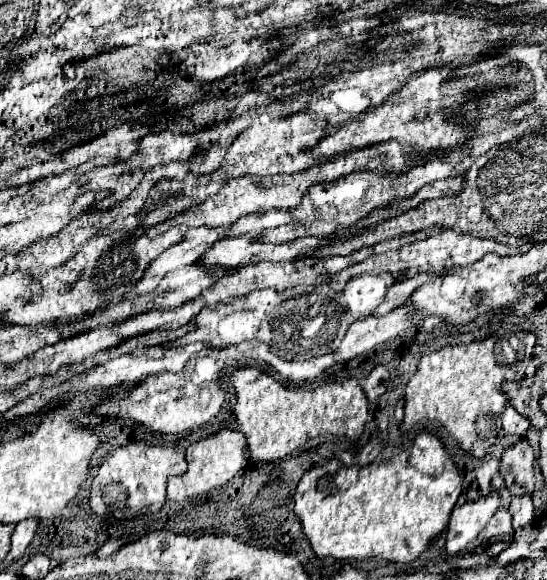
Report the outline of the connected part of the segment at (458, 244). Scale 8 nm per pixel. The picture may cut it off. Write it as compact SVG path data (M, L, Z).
M445 229L429 239L423 239L423 241L417 241L417 243L409 243L401 249L395 249L395 251L385 251L381 255L371 255L367 257L365 261L357 263L357 265L351 265L347 269L343 269L341 273L337 273L335 277L327 279L331 283L333 289L343 289L343 285L355 277L355 275L365 275L365 273L383 273L383 271L389 271L393 275L397 273L403 273L403 271L409 271L409 277L417 275L417 273L449 273L451 269L459 269L459 267L467 267L475 261L479 261L485 253L501 253L501 255L513 255L515 249L509 247L509 245L499 245L497 241L491 241L491 239L477 239L477 237L471 237L471 235L463 235L463 233L457 233L453 229Z

